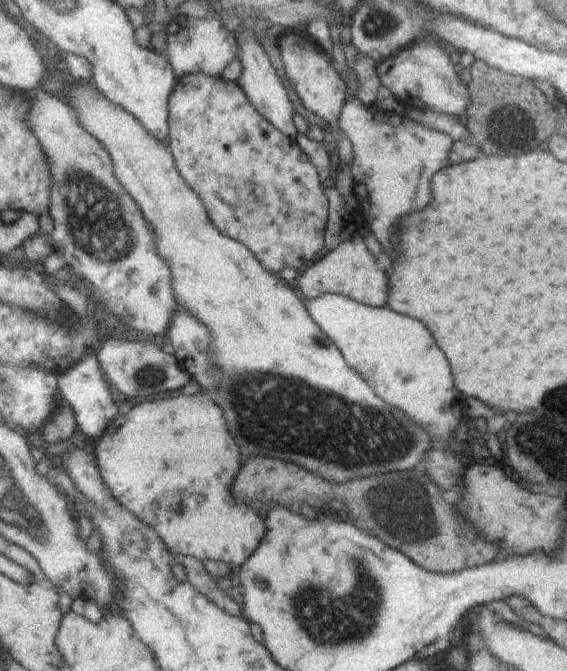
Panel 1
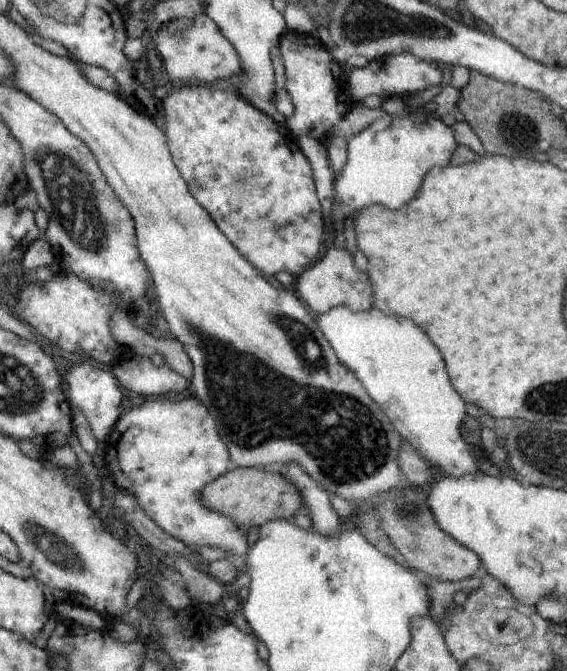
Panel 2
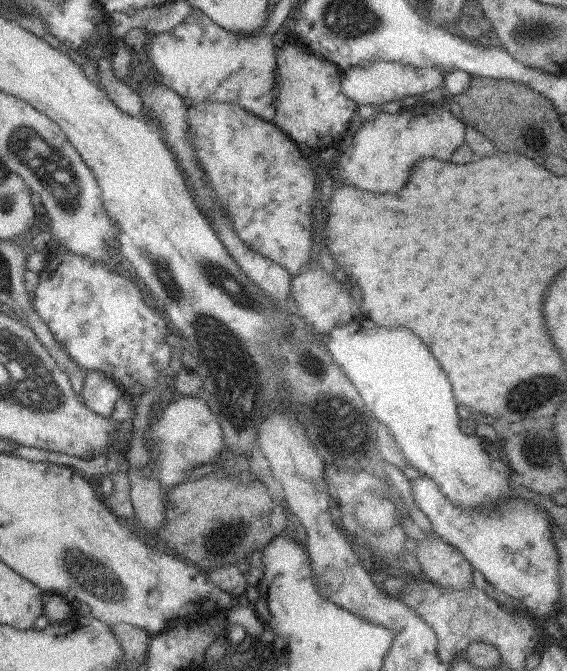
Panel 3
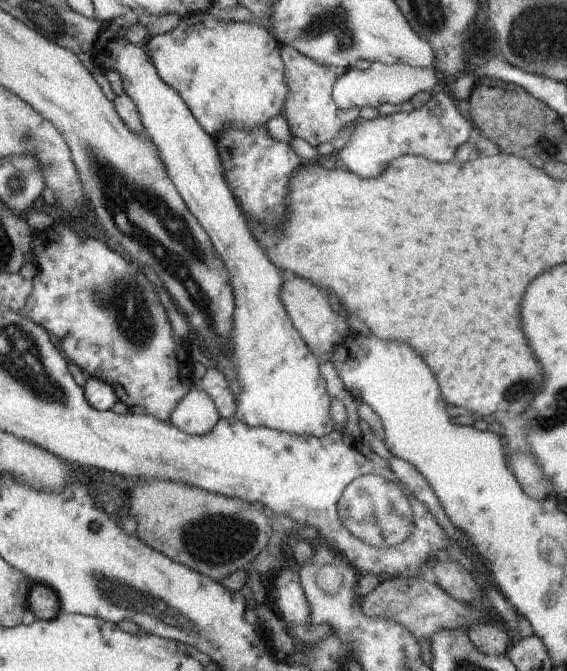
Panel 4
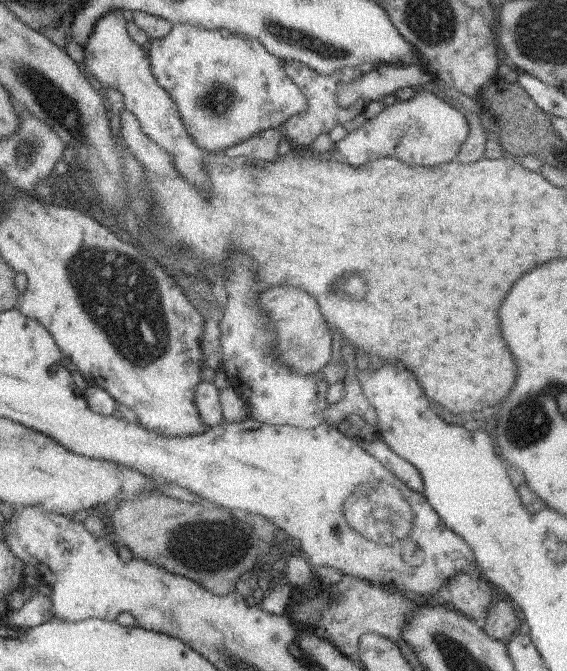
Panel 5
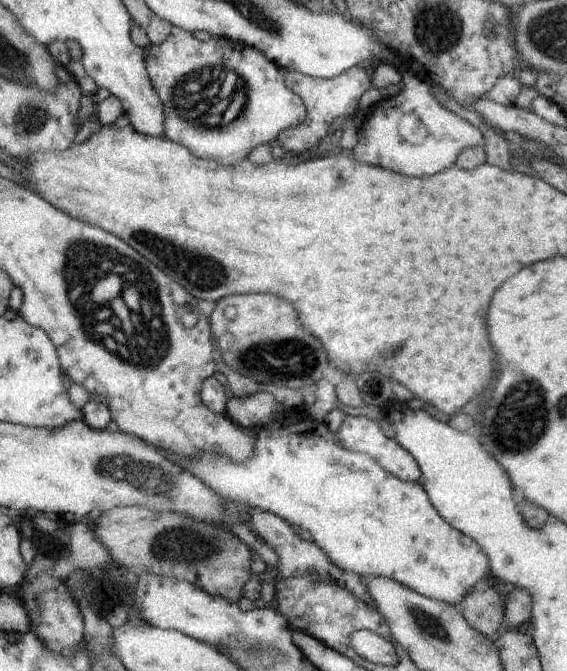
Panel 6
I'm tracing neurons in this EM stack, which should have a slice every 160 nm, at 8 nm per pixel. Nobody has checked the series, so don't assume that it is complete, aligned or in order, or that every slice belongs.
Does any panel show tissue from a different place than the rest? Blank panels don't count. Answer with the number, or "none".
none

